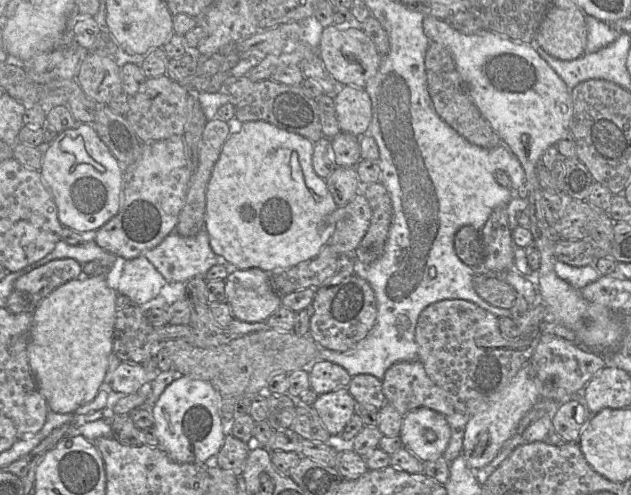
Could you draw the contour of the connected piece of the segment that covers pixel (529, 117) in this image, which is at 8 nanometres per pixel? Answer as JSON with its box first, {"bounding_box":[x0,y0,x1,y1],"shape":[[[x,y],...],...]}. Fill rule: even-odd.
{"bounding_box":[423,16,573,191],"shape":[[[424,16],[423,29],[430,42],[439,43],[450,51],[475,105],[499,135],[503,144],[507,145],[519,160],[532,191],[532,186],[539,186],[537,168],[543,153],[565,136],[571,136],[570,123],[573,114],[571,90],[531,44],[516,43],[487,30],[477,34],[464,34],[453,29],[447,21],[432,16]],[[522,135],[528,135],[531,139],[526,147],[521,142]]]}

